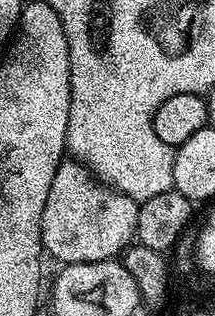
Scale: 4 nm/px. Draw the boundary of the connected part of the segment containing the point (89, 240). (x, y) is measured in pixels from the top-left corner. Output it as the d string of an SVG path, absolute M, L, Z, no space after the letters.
M68 157L54 173L54 181L50 185L50 193L46 196L46 209L42 209L42 241L43 250L57 259L57 264L89 263L90 261L106 261L123 256L124 250L132 246L136 239L138 225L138 209L140 203L120 191L115 191L107 183L97 181L92 172L82 163Z

